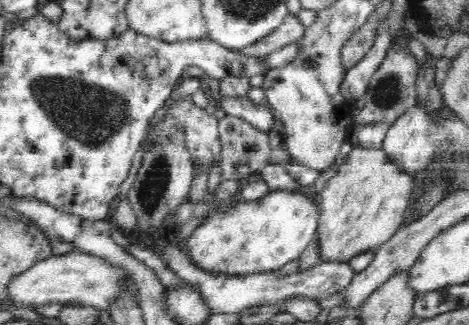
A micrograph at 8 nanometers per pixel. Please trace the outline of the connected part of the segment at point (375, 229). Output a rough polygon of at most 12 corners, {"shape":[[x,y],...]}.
{"shape":[[354,148],[320,192],[319,263],[375,252],[414,182]]}

